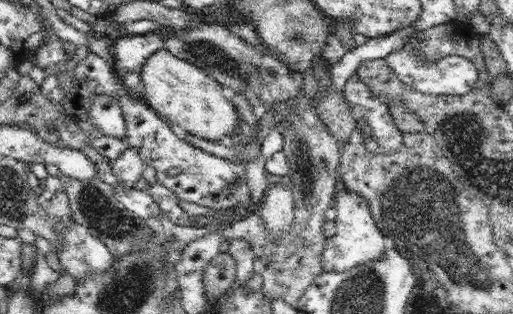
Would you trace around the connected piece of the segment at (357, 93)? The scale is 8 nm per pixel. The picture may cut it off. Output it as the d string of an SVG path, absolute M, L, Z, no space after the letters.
M355 73L345 85L344 99L355 119L363 120L367 135L362 136L363 147L378 155L394 155L403 146L403 132L396 126L388 106L382 103L370 86Z

